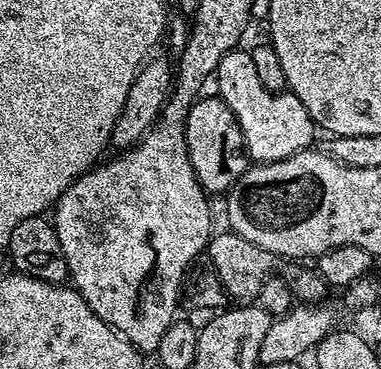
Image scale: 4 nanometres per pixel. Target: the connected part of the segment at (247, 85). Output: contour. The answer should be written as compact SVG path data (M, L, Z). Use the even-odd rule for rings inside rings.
M236 48L225 56L221 56L221 64L217 64L213 75L213 86L214 82L216 88L219 89L216 90L218 97L222 98L225 105L231 109L233 116L237 116L237 124L241 128L243 137L243 149L252 163L285 160L297 152L308 149L314 143L311 141L314 140L315 134L317 135L317 127L309 116L305 104L301 104L301 100L297 100L297 96L293 93L274 94L269 92L269 88L265 88L265 84L261 84L260 78L257 77L257 68L253 65L250 49Z

